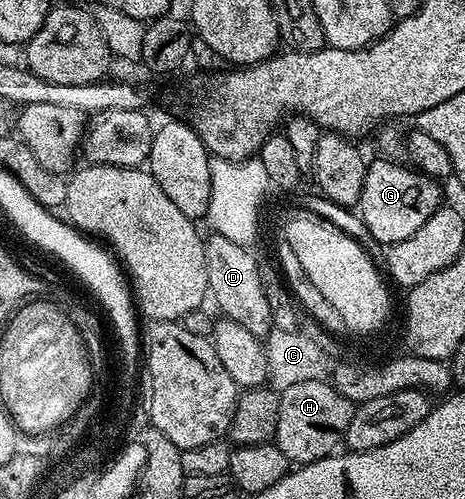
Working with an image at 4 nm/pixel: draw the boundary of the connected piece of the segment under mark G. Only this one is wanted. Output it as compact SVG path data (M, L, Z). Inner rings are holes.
M396 160L384 161L388 162L367 163L358 213L366 228L370 228L370 236L374 236L374 240L381 247L387 248L398 244L398 240L406 240L409 236L414 236L414 232L418 232L418 228L422 228L422 224L426 224L430 216L434 216L434 212L442 205L442 198L440 198L441 183L437 179L430 178L415 168L409 168L407 165L399 166L398 163L392 162Z

